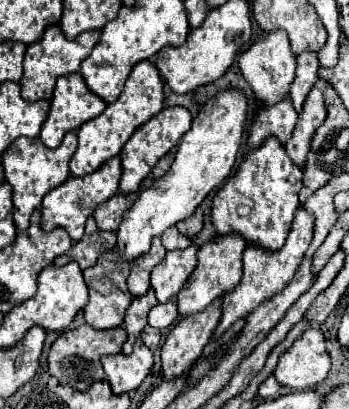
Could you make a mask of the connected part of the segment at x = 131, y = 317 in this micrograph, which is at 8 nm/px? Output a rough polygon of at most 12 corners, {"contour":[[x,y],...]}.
{"contour":[[153,288],[135,296],[125,314],[129,334],[123,352],[131,354],[135,340],[147,326],[147,312],[157,304]]}

